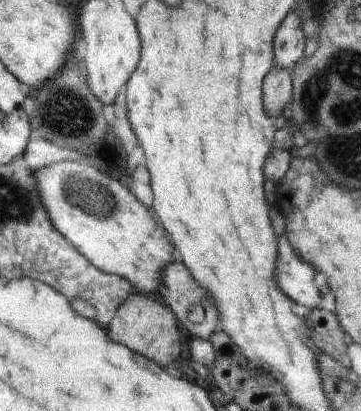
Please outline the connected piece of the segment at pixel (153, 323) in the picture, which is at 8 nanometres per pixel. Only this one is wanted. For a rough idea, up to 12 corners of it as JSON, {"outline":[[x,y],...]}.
{"outline":[[136,292],[110,340],[167,369],[179,363],[179,320]]}

